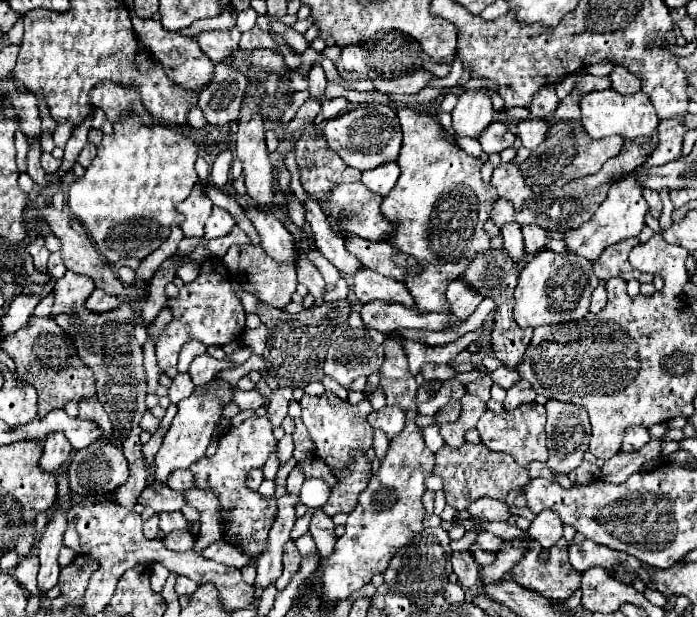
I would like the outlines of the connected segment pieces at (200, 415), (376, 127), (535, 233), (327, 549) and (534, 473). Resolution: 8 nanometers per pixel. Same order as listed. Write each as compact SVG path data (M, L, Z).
M219 379L217 389L209 391L207 395L203 395L203 397L193 397L191 395L191 397L177 403L177 407L179 407L177 417L173 419L171 429L163 437L163 445L155 455L155 479L159 483L165 485L169 475L175 469L189 467L195 459L205 455L205 449L207 449L207 445L211 441L211 435L213 435L213 427L215 427L217 419L221 417L221 405L229 403L229 389L231 389L231 385Z
M371 105L347 111L335 119L329 119L323 137L327 147L335 151L345 163L359 171L371 171L383 163L391 163L397 159L401 149L401 127L397 113L391 105Z
M525 225L525 227L521 227L521 231L523 231L525 251L527 253L533 253L535 255L535 253L539 253L539 251L543 251L547 247L549 235L547 235L545 229L541 229L537 225Z
M317 509L315 515L313 515L313 519L311 519L311 529L309 529L309 533L311 533L313 539L315 539L317 551L319 551L321 557L329 557L329 555L333 555L333 551L335 551L337 537L335 537L333 529L335 529L335 525L333 525L331 517L327 517L321 509Z
M529 463L527 465L527 471L529 471L529 477L545 477L549 481L555 481L553 477L553 471L549 471L549 467L545 463Z

